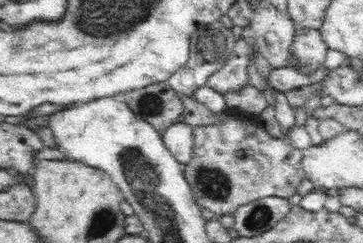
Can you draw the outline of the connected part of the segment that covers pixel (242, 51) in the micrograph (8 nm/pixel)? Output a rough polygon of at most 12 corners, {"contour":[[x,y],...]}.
{"contour":[[235,41],[232,56],[209,79],[220,95],[250,86],[248,43]]}

